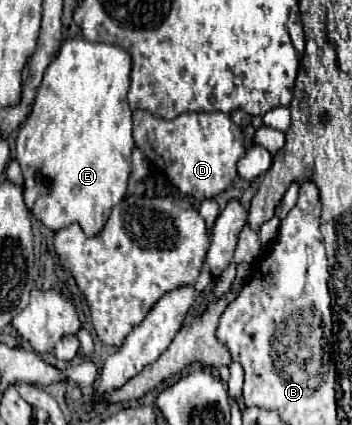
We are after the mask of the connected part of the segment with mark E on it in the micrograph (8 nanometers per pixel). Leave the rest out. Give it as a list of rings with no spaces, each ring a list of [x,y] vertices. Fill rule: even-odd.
[[[68,38],[62,42],[56,58],[50,62],[50,66],[44,72],[44,80],[38,88],[34,106],[30,116],[26,118],[26,122],[22,124],[18,138],[16,138],[16,160],[20,162],[22,168],[22,176],[24,176],[24,202],[28,206],[28,210],[50,230],[60,230],[66,228],[74,222],[78,222],[84,230],[86,236],[94,236],[96,232],[102,230],[102,226],[108,220],[110,210],[124,198],[126,194],[126,186],[128,186],[128,176],[132,170],[132,150],[134,150],[134,140],[132,140],[132,110],[128,106],[126,94],[128,94],[128,84],[130,84],[130,70],[132,70],[132,58],[128,56],[128,52],[124,52],[124,48],[116,46],[116,44],[104,44],[104,42],[88,42],[86,38]]]

